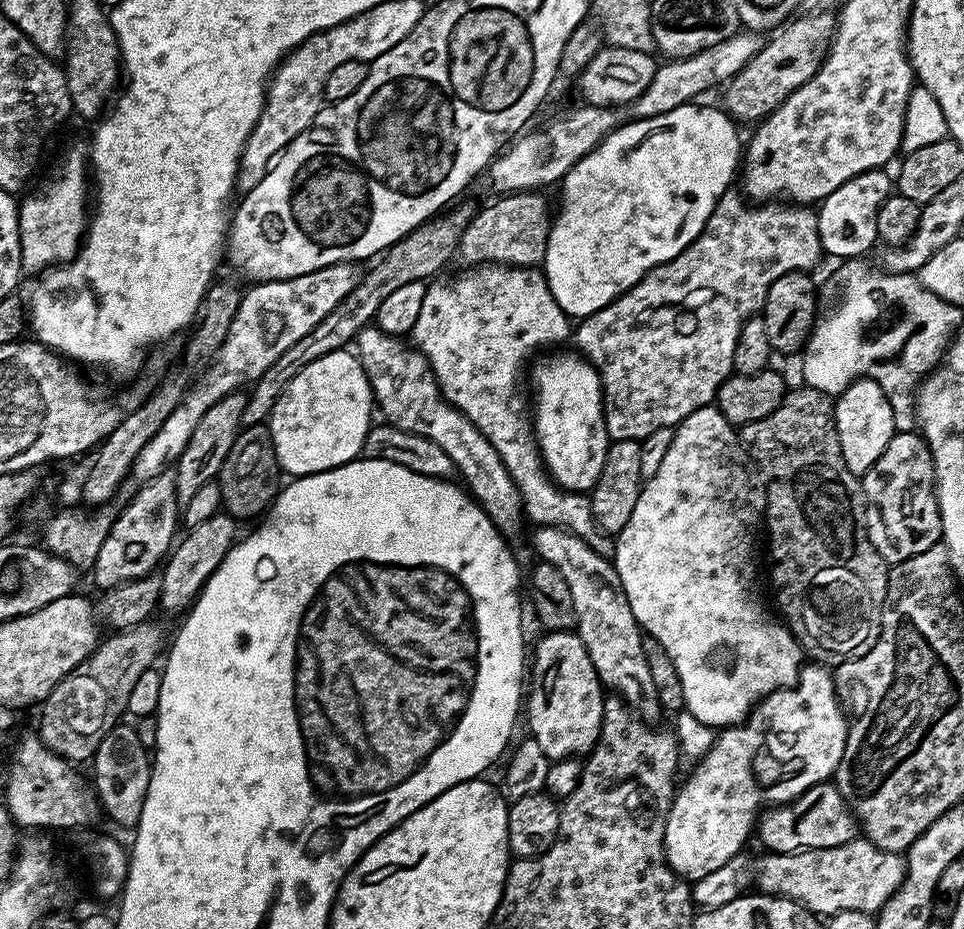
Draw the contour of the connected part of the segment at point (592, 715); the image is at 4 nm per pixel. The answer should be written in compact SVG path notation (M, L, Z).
M575 631L544 634L536 644L536 657L530 660L526 716L528 712L530 739L542 746L549 760L580 758L592 751L600 737L605 699L605 689L580 635Z

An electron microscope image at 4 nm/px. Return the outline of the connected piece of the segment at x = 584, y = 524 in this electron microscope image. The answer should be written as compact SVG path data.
M477 264L463 269L461 276L453 278L449 284L428 284L426 298L418 322L414 322L410 333L411 343L417 352L428 359L434 378L440 387L440 395L459 410L498 450L512 481L518 486L524 503L524 515L533 525L546 528L565 528L570 534L582 538L594 550L609 558L616 555L616 542L609 533L600 531L594 522L592 501L587 495L569 492L560 487L548 474L540 445L536 443L534 416L530 411L530 400L520 393L520 379L525 379L530 361L539 348L552 350L569 343L574 332L573 321L564 313L562 306L554 302L543 271L536 266L513 266L510 264Z

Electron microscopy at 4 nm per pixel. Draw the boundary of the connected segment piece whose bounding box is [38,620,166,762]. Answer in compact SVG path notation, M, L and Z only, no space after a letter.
M152 620L138 626L121 628L108 635L101 639L95 650L75 670L66 674L58 686L54 686L54 690L50 690L39 709L40 741L63 760L91 761L95 757L105 734L114 725L121 723L127 713L127 703L138 678L154 668L155 660L161 659L166 648L164 632Z

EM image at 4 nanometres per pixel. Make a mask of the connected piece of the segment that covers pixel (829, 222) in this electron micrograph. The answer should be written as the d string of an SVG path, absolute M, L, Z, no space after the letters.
M875 168L869 172L858 174L850 178L850 182L842 182L834 194L830 194L825 200L819 201L816 217L818 218L818 234L820 235L820 247L825 253L832 256L844 256L840 258L860 258L872 248L872 243L877 243L876 235L876 215L879 208L886 202L888 196L894 192L894 180L891 175L887 176L887 171Z

